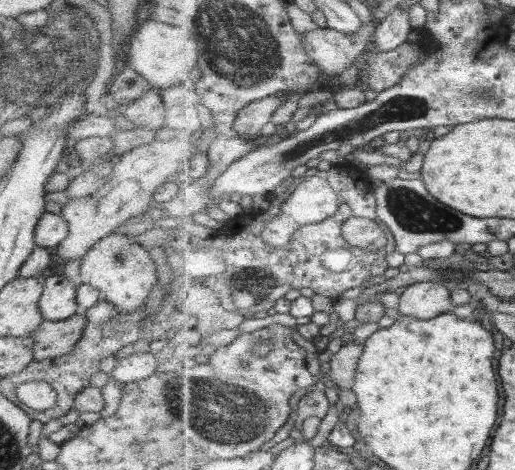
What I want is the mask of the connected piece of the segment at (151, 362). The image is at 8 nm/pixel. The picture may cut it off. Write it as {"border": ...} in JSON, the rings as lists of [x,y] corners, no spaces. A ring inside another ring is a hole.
{"border":[[[152,351],[141,354],[134,353],[120,358],[109,377],[116,379],[118,383],[132,383],[154,375],[156,367],[158,367],[158,359],[152,355]]]}

